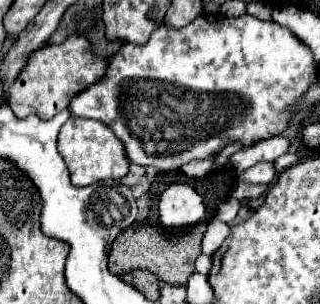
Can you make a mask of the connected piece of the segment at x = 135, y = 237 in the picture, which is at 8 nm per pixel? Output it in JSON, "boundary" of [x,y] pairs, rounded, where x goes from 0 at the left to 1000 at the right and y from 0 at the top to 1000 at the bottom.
{"boundary":[[[438,734],[406,740],[350,799],[344,891],[356,905],[388,905],[400,891],[456,885],[525,938],[581,938],[588,911],[606,898],[606,859],[631,832],[625,826],[631,773],[638,766],[469,766],[469,760],[444,766]]]}

